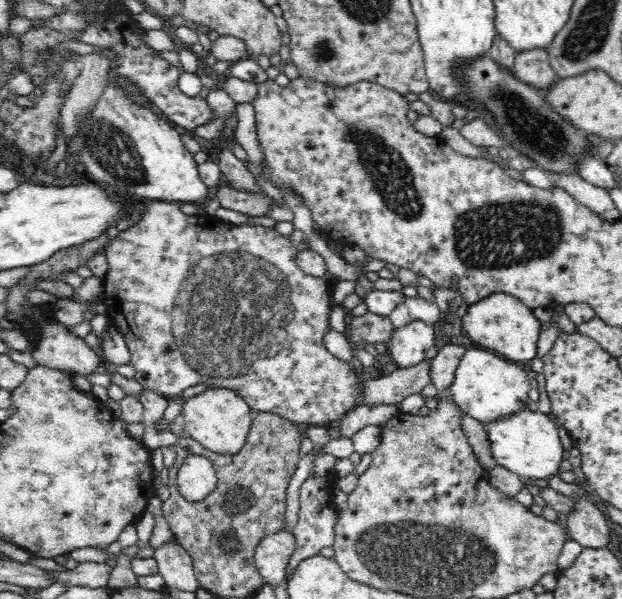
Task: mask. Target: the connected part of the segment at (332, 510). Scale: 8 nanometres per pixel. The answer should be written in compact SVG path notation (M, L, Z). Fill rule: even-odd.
M317 452L313 472L311 472L310 477L305 480L300 489L301 509L298 513L299 521L297 522L297 526L292 531L294 534L293 537L295 537L295 548L291 554L291 558L289 558L289 566L285 570L287 574L293 573L293 570L296 570L301 560L319 554L322 548L333 546L335 526L340 513L336 504L333 502L333 491L337 489L337 487L333 487L333 484L337 484L337 480L339 480L337 473L335 473L335 462L337 462L337 458L333 454Z

